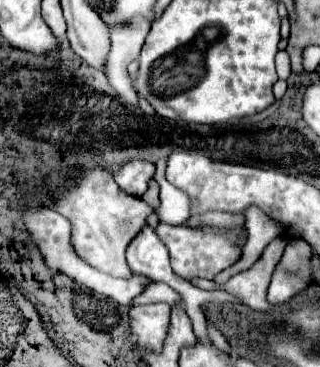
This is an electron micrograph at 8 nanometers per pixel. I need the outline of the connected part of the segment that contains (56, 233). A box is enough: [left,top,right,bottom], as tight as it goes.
[23,207,151,305]

